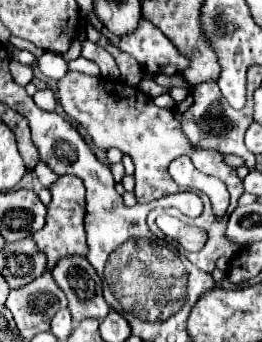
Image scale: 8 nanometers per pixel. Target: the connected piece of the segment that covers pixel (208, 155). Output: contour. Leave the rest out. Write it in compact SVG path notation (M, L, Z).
M70 72L58 82L58 100L64 110L78 120L88 134L92 136L96 147L102 150L118 148L120 152L132 156L136 164L136 200L158 200L168 194L176 194L180 188L168 174L168 164L178 156L188 156L196 168L208 176L220 178L230 192L228 212L236 208L238 196L244 192L242 180L236 176L236 170L222 162L222 154L212 148L196 148L190 144L186 134L182 134L182 126L170 108L158 108L152 98L142 94L140 90L124 84L110 82L104 78L92 78L80 72Z

